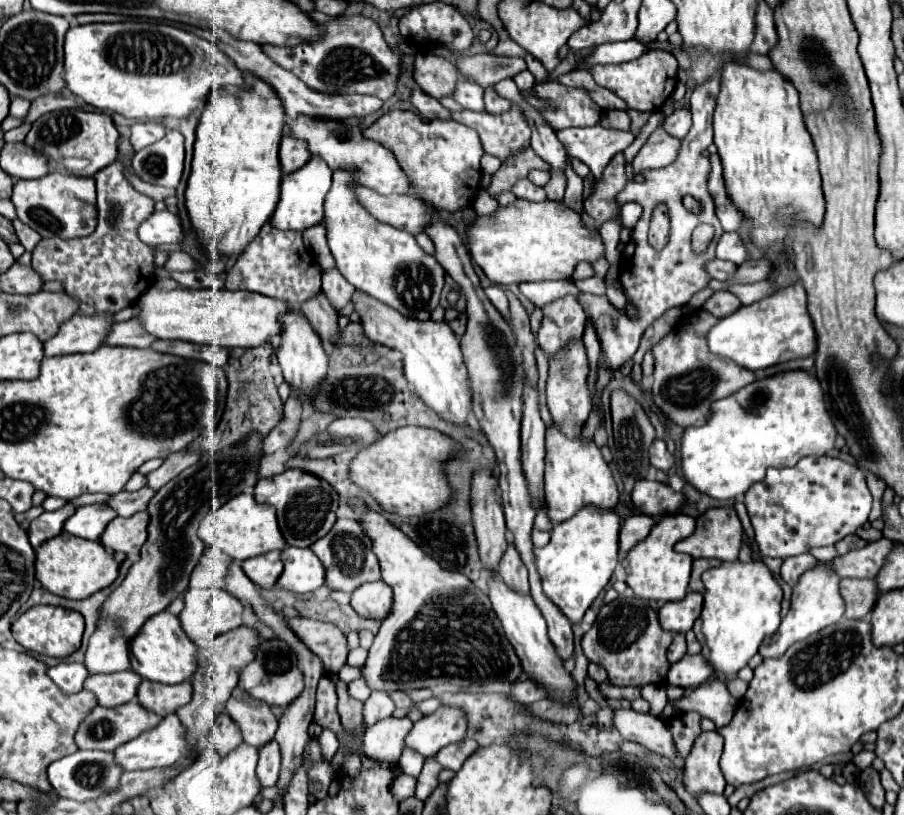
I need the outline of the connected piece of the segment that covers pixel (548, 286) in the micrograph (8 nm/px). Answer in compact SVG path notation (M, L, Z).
M573 280L526 282L519 285L522 295L526 295L536 307L550 303L552 299L560 299L572 291L572 295L578 295L578 289Z

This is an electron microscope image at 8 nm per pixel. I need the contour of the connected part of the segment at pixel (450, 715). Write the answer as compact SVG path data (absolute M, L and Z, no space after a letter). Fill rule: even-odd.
M438 707L438 711L424 715L414 723L412 731L404 739L404 747L420 753L422 757L432 757L440 751L440 747L464 739L464 733L464 713L452 707Z

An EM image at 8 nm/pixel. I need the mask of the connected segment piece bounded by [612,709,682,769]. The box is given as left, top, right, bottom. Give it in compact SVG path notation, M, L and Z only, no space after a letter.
M616 709L612 723L624 739L634 741L650 749L652 753L670 759L676 767L682 769L680 759L676 759L676 751L672 751L672 735L660 717L638 713L634 709Z

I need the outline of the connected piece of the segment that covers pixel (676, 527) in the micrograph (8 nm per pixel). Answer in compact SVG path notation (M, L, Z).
M674 513L664 515L650 531L650 535L638 543L622 561L626 569L626 583L636 593L636 597L642 599L662 599L662 601L678 601L684 599L688 593L688 581L690 581L690 569L692 569L692 557L686 553L676 553L674 543L680 539L686 539L694 533L696 519L690 515Z

